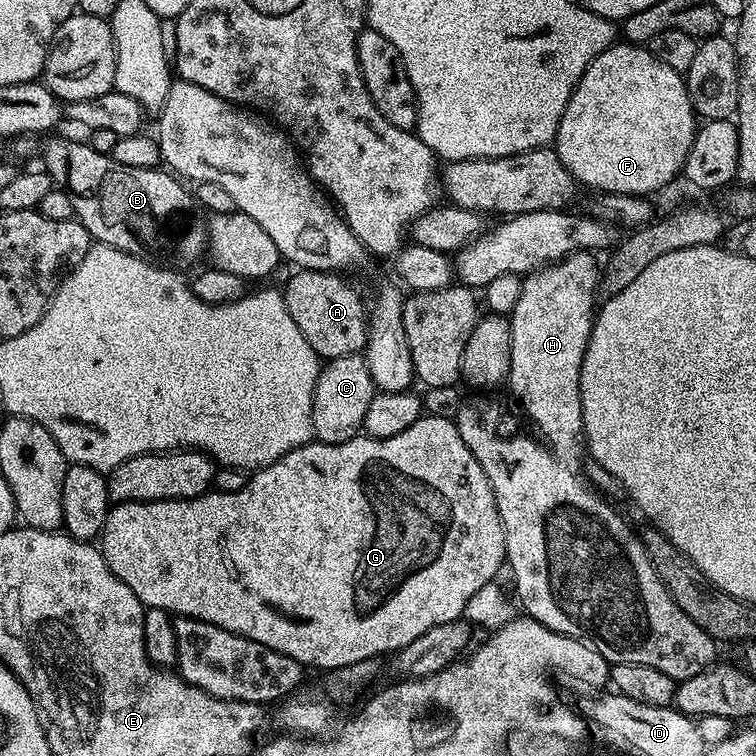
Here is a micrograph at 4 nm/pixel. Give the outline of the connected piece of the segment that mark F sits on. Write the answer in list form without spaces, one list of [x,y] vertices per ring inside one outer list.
[[[617,42],[602,54],[598,54],[598,58],[594,58],[594,62],[590,62],[586,74],[582,74],[574,94],[568,99],[566,114],[562,114],[562,122],[556,131],[554,150],[558,154],[562,166],[566,166],[566,170],[570,170],[570,174],[576,179],[577,185],[584,187],[585,184],[588,188],[596,188],[592,190],[600,194],[617,192],[618,194],[630,194],[631,196],[648,196],[653,194],[652,192],[658,191],[659,188],[666,187],[675,176],[679,177],[683,173],[684,163],[690,154],[690,146],[696,137],[697,127],[698,117],[696,111],[692,109],[692,100],[688,97],[688,85],[685,77],[679,72],[670,70],[670,66],[666,66],[666,62],[658,62],[658,58],[655,54],[649,52],[647,47],[627,42]]]

